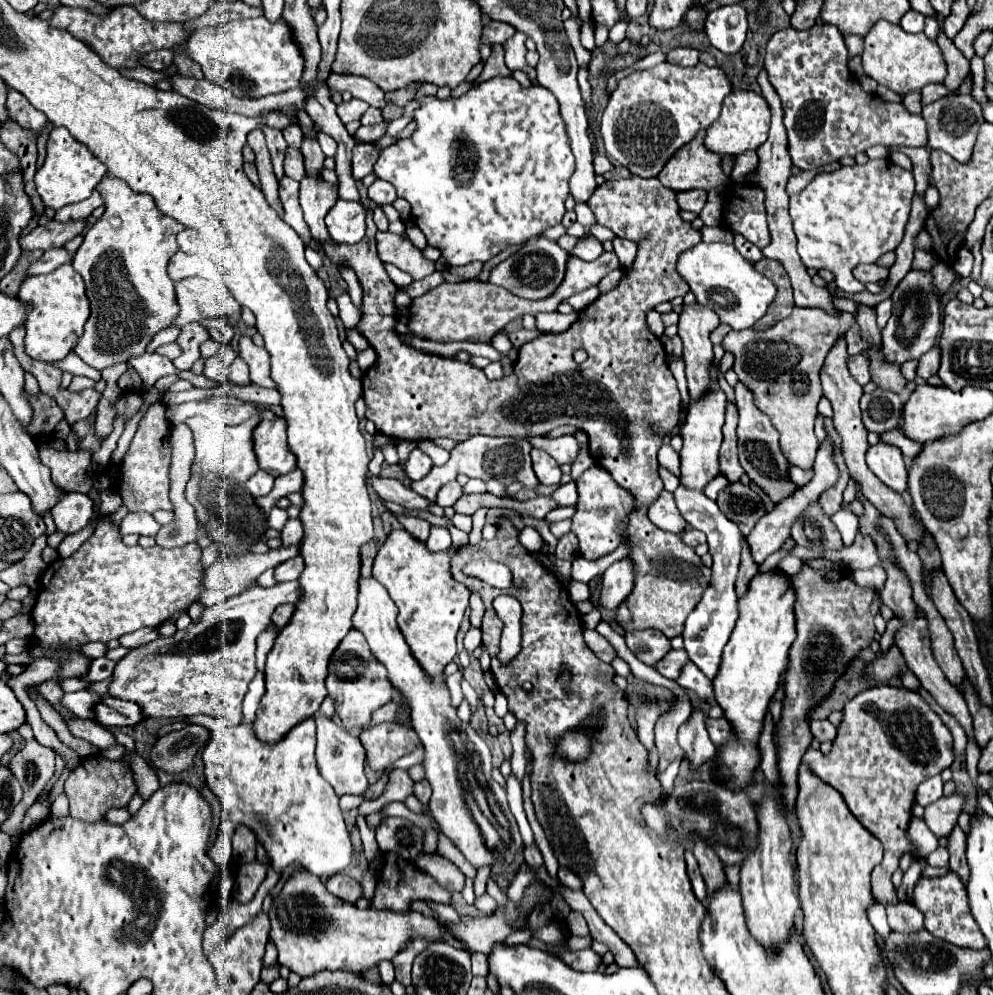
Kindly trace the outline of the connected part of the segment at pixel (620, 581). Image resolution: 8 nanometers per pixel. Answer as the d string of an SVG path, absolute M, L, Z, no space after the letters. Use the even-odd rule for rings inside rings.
M628 558L614 562L604 574L602 574L602 590L598 602L576 602L576 608L580 614L588 614L590 608L606 608L606 610L616 610L620 602L628 596L628 592L634 586L634 572L632 572L632 562Z

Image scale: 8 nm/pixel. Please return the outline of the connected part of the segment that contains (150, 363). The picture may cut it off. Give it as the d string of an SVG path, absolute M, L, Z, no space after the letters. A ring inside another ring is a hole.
M146 352L146 354L138 356L138 358L132 358L130 360L130 366L142 376L144 386L152 386L160 376L176 374L174 364L168 358L156 354L156 352L152 352L152 354Z

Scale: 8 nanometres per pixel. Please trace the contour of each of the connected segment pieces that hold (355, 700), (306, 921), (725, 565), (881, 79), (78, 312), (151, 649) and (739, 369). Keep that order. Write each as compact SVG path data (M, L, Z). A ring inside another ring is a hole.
M356 628L348 632L348 636L338 644L338 648L332 654L326 688L336 702L336 714L340 716L342 726L346 730L362 730L364 724L370 722L372 712L390 702L394 694L394 686L388 684L384 664L376 660L376 656L368 648L368 642L364 640L364 634L358 632Z
M296 872L274 898L268 912L270 942L278 950L278 964L290 968L300 978L314 976L320 970L350 970L362 974L380 960L392 960L400 946L414 936L442 940L442 932L432 918L420 912L392 912L392 910L358 910L344 900L336 900L320 878L310 872Z
M678 486L674 490L674 500L676 506L680 510L680 514L684 516L684 520L696 528L702 530L708 538L708 552L712 556L712 580L708 584L708 588L702 592L702 598L698 602L698 606L694 608L694 612L686 618L686 626L684 626L684 650L688 652L688 658L704 672L704 676L708 680L714 680L718 666L720 666L720 656L722 650L736 626L738 620L738 596L734 592L734 582L738 576L738 566L740 566L740 552L742 552L742 532L736 524L732 524L732 520L728 520L720 508L716 508L716 502L706 498L702 492L686 488L686 486Z
M878 20L864 34L864 50L860 54L864 74L878 84L904 96L912 90L922 90L930 82L942 82L946 78L946 64L936 42L928 40L924 32L908 34L898 24Z
M62 264L50 274L30 276L22 282L18 290L18 300L30 306L24 328L24 352L42 362L56 362L70 354L80 332L84 332L84 320L88 320L88 298L84 296L84 282L78 272L74 272L72 264Z
M294 580L294 582L280 582L272 588L250 586L248 590L228 598L226 602L206 608L200 620L192 622L186 630L178 630L172 638L160 636L152 644L130 650L130 654L116 664L112 676L114 680L110 684L110 694L140 704L144 716L148 718L188 718L194 714L208 714L210 717L216 716L218 724L221 722L224 726L240 724L242 698L248 690L250 680L256 674L256 658L254 658L256 636L266 630L266 626L270 624L270 616L278 604L296 602L300 598L302 598L302 588L300 582Z
M794 308L790 316L776 322L768 330L744 330L744 332L728 332L722 340L722 348L734 354L732 370L738 374L738 380L754 394L754 404L760 408L774 424L780 434L780 448L788 456L790 464L800 466L802 470L810 470L816 458L816 436L814 436L814 420L818 416L818 400L822 398L820 386L820 368L824 364L826 354L830 352L832 344L840 338L844 330L854 324L854 316L842 312L840 316L828 316L820 308Z

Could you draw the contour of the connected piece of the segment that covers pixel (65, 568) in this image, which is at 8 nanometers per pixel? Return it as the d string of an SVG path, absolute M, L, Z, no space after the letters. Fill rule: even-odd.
M102 514L98 518L96 530L92 536L68 558L58 558L52 562L42 580L40 580L40 594L32 608L34 632L32 632L32 646L42 648L46 658L56 660L60 664L54 682L64 678L84 678L88 674L90 658L86 658L80 648L88 642L110 642L128 632L136 632L138 628L150 626L158 628L164 624L174 612L186 610L196 596L200 594L200 580L204 570L200 568L200 548L198 544L186 544L182 548L142 548L142 546L126 546L120 536L120 526L112 524L110 514Z

